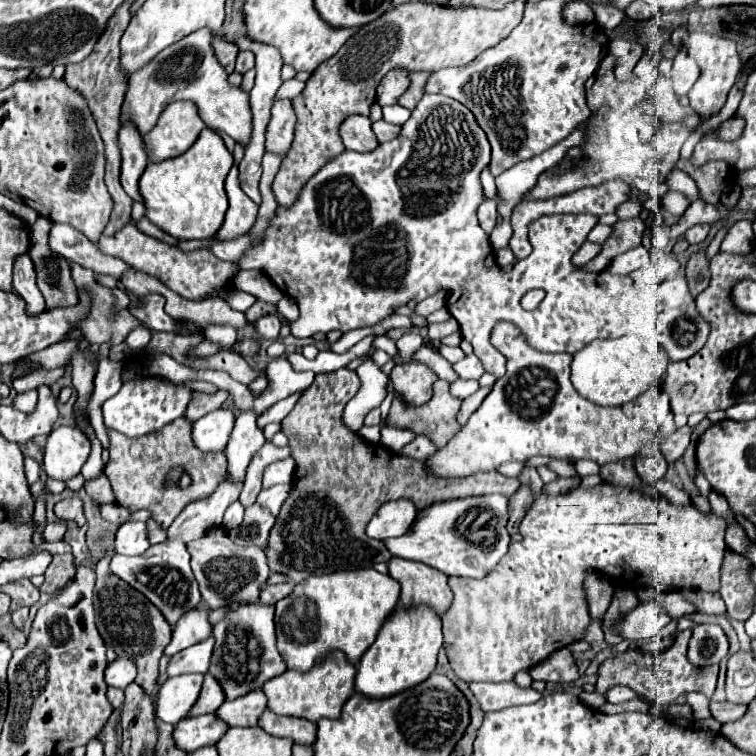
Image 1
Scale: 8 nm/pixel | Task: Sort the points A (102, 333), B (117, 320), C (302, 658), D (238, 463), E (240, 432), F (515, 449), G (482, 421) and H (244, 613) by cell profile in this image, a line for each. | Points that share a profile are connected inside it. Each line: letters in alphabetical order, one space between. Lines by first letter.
A B
C
D E
F G
H

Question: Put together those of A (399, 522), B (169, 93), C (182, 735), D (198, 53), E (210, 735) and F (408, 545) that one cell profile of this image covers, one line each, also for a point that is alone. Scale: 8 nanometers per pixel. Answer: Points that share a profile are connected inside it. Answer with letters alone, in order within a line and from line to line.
A
B D
C E
F

